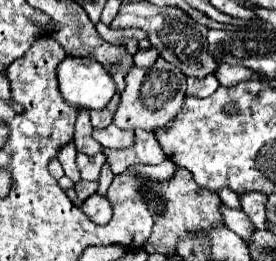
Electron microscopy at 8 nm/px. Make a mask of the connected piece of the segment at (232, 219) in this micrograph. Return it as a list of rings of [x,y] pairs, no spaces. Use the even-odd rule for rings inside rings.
[[[221,206],[221,216],[223,216],[223,224],[237,232],[239,236],[249,236],[249,232],[253,232],[253,224],[249,224],[249,220],[245,220],[245,214],[241,210],[233,210],[233,208],[227,208],[227,206]]]

